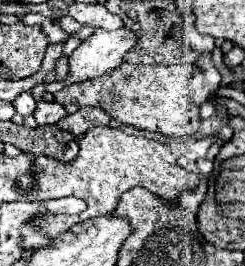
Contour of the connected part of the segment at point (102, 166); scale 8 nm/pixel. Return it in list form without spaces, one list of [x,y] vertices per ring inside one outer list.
[[[94,126],[90,128],[80,140],[80,152],[72,162],[60,162],[50,156],[38,156],[34,160],[36,184],[28,192],[28,200],[50,200],[62,196],[76,196],[86,200],[88,208],[76,216],[78,222],[88,218],[112,214],[116,208],[120,194],[134,186],[144,186],[152,194],[162,196],[168,202],[176,202],[178,196],[188,190],[196,188],[200,176],[190,172],[178,164],[178,158],[184,154],[184,142],[156,142],[142,136],[132,136],[112,126]]]

